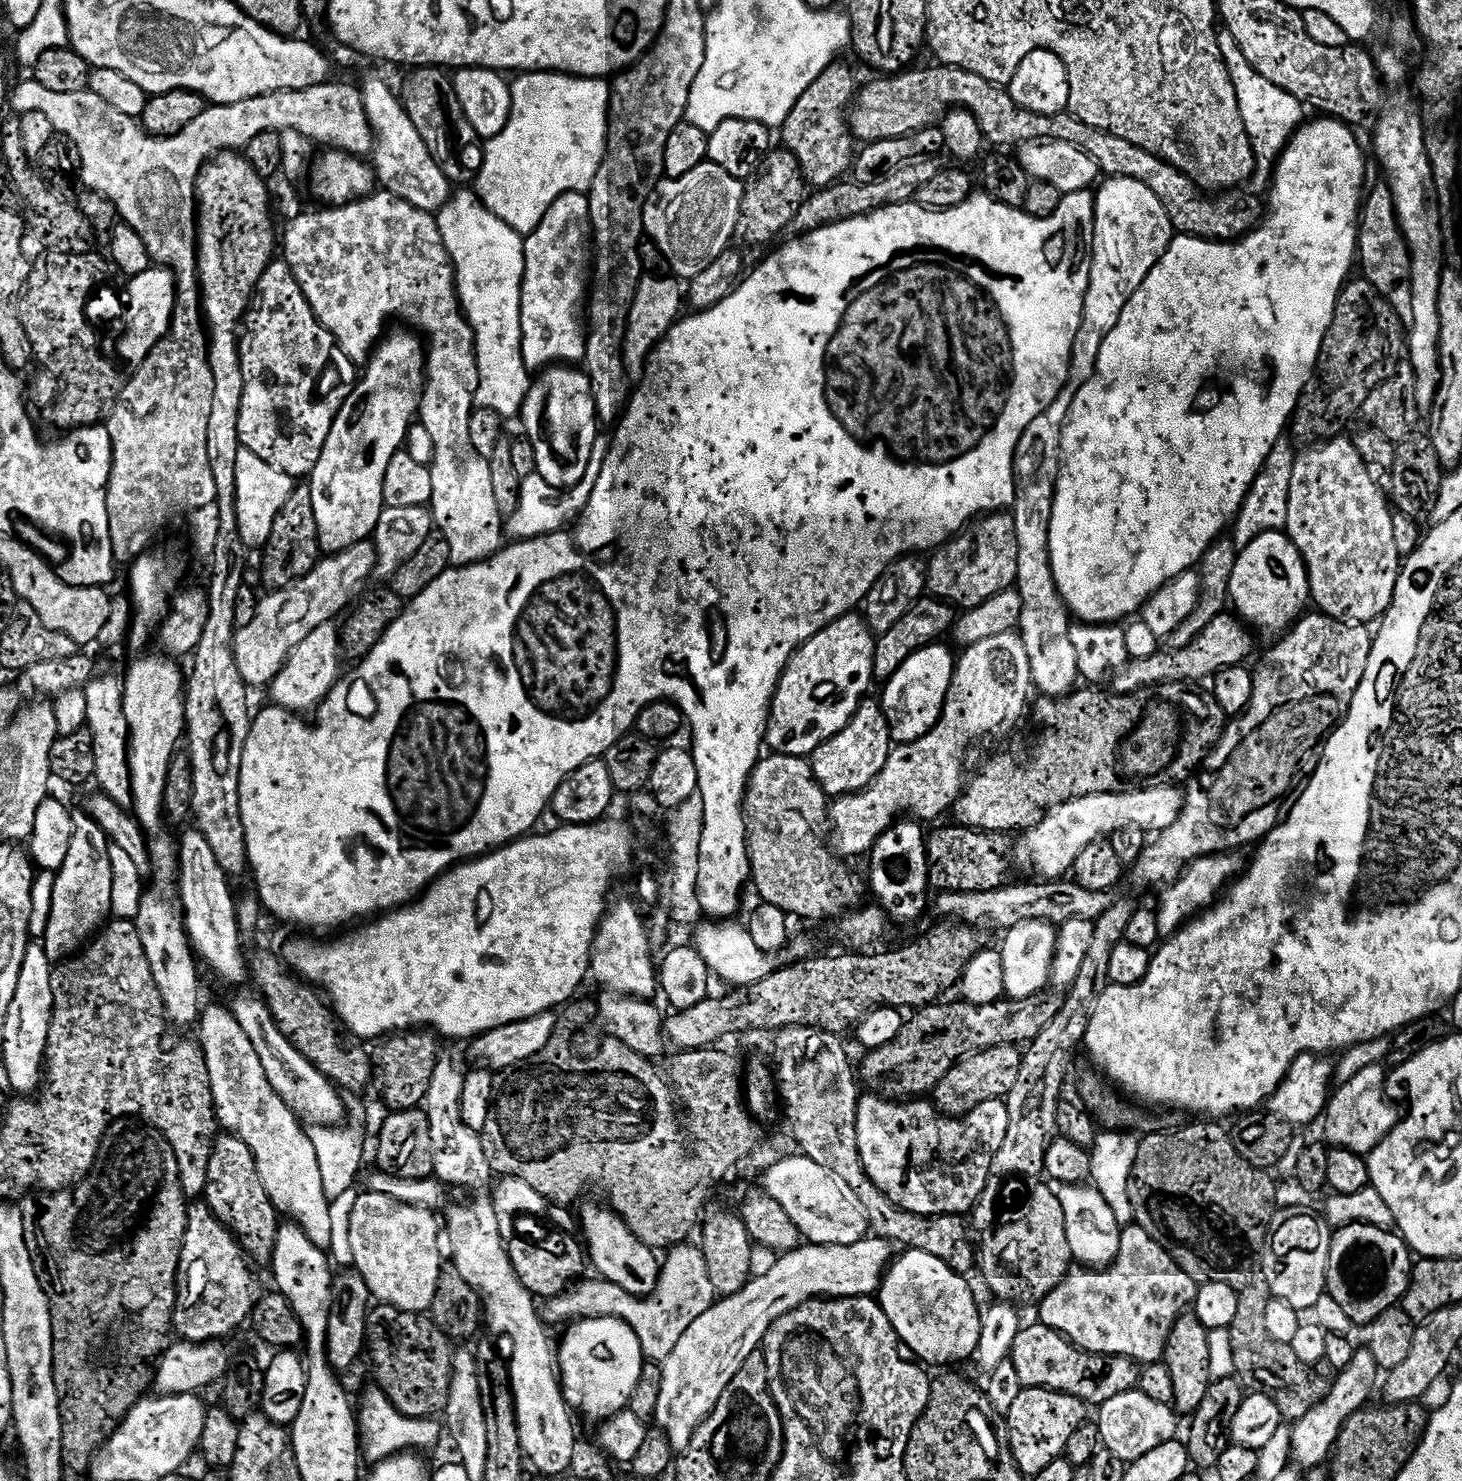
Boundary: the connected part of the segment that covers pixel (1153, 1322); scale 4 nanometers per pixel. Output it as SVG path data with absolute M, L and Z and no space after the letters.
M1133 1222L1123 1229L1121 1245L1115 1261L1108 1267L1076 1266L1071 1269L1059 1286L1038 1305L1039 1323L1066 1337L1084 1352L1103 1356L1125 1356L1137 1364L1158 1364L1163 1361L1170 1330L1179 1316L1185 1315L1195 1305L1197 1285L1170 1258L1170 1254L1146 1230Z

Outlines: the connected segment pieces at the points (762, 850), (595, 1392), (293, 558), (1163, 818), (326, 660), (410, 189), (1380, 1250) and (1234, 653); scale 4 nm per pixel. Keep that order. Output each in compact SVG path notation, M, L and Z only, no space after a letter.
M768 754L761 759L760 763L756 765L755 770L752 772L748 789L744 795L744 821L746 822L746 830L748 831L748 857L750 858L750 866L752 867L750 884L753 889L756 887L757 894L761 896L759 899L763 903L769 904L770 906L778 906L792 918L801 916L804 920L828 920L831 916L836 918L841 914L847 913L849 910L855 909L863 901L860 899L863 898L864 892L866 896L865 877L861 873L859 876L858 873L851 872L844 865L847 863L841 857L835 855L833 849L826 843L830 836L830 798L822 790L820 783L814 778L812 765L805 757Z
M613 1316L581 1320L573 1323L568 1330L564 1341L558 1344L558 1375L564 1401L579 1415L581 1412L597 1422L625 1411L646 1363L638 1334L634 1334L626 1322Z
M293 487L290 498L274 518L274 530L270 530L268 543L262 549L264 555L264 584L265 589L275 590L290 586L300 580L322 559L318 522L314 522L314 506L312 505L311 487Z
M1176 786L1163 788L1142 788L1130 792L1110 794L1090 794L1053 808L1038 822L1038 826L1028 829L1018 840L1018 852L1024 855L1028 864L1036 864L1037 877L1045 881L1059 880L1071 873L1074 862L1086 846L1095 840L1111 837L1122 826L1138 826L1146 834L1165 832L1178 818L1184 805L1185 793Z
M335 623L323 624L310 634L310 638L302 638L298 646L288 655L288 661L275 676L270 685L272 691L271 703L277 708L295 710L297 713L307 713L324 703L329 690L334 687L342 675L340 669L342 657L342 636Z
M376 76L362 84L360 93L374 133L374 151L370 160L379 187L410 202L412 206L418 206L420 210L433 214L439 212L440 207L453 195L453 185L446 174L442 174L438 162L434 162L430 150L426 150L426 142L422 142L422 134L414 130L414 122L410 122L406 110L400 104L399 95L386 81Z
M1347 1224L1344 1228L1335 1229L1330 1242L1330 1262L1328 1263L1327 1295L1334 1298L1354 1326L1372 1325L1380 1315L1403 1301L1409 1282L1412 1281L1413 1253L1404 1237L1395 1231L1369 1224Z
M1224 611L1221 616L1214 618L1190 646L1182 646L1171 650L1155 652L1150 658L1141 660L1129 659L1126 666L1122 666L1110 677L1111 691L1118 694L1130 694L1155 684L1169 684L1170 682L1204 682L1216 675L1223 668L1238 668L1252 652L1253 629L1239 615L1231 611Z

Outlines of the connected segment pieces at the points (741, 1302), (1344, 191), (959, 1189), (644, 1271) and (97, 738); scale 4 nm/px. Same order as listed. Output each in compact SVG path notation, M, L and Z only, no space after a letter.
M869 1235L863 1240L854 1242L850 1246L830 1246L829 1244L809 1244L807 1242L801 1243L800 1247L793 1252L785 1252L777 1255L774 1267L771 1270L763 1270L759 1274L753 1275L748 1281L748 1285L733 1296L726 1296L717 1299L715 1304L710 1306L710 1310L706 1310L706 1314L701 1314L700 1317L690 1325L690 1330L686 1330L686 1334L682 1334L682 1339L678 1341L678 1346L674 1346L674 1350L670 1350L670 1354L664 1361L662 1361L662 1394L658 1394L658 1410L654 1417L655 1427L664 1431L666 1438L670 1442L670 1446L677 1453L683 1454L690 1446L692 1435L694 1435L701 1426L704 1425L704 1419L707 1418L715 1408L721 1407L722 1401L728 1391L730 1382L739 1370L743 1363L749 1358L750 1354L754 1354L756 1349L763 1345L766 1334L774 1326L774 1322L778 1322L778 1318L782 1318L786 1314L790 1314L790 1310L794 1310L798 1306L802 1306L807 1300L841 1300L842 1298L854 1298L855 1296L872 1296L879 1293L880 1282L884 1278L884 1273L887 1272L889 1264L894 1259L894 1245L891 1240L884 1240L881 1236Z
M1339 118L1320 119L1324 120L1309 119L1301 124L1292 135L1292 141L1287 148L1280 153L1270 181L1272 189L1266 195L1266 211L1260 223L1247 236L1231 242L1221 242L1203 240L1201 236L1173 235L1170 246L1162 254L1154 270L1146 274L1146 282L1142 282L1142 286L1134 290L1134 298L1126 302L1126 310L1122 310L1118 326L1114 326L1110 334L1106 334L1106 342L1102 342L1102 350L1098 353L1094 378L1090 378L1090 382L1086 382L1086 386L1078 390L1070 406L1070 414L1064 419L1062 430L1060 477L1054 498L1054 518L1050 518L1050 562L1060 596L1077 621L1086 624L1127 621L1135 617L1143 609L1144 603L1158 590L1162 590L1162 586L1166 586L1184 572L1193 571L1208 547L1221 539L1225 535L1226 526L1235 521L1270 450L1274 450L1274 446L1289 427L1296 412L1296 403L1316 369L1322 342L1336 313L1340 291L1353 275L1354 265L1358 260L1356 237L1362 197L1366 192L1364 152L1352 133L1355 131Z
M875 1094L859 1097L857 1142L864 1172L894 1206L911 1214L959 1216L971 1213L992 1177L992 1163L1006 1138L1006 1129L1010 1127L1007 1103L1004 1100L982 1102L982 1106L957 1118L945 1116L935 1103L928 1101L927 1104L926 1101L924 1098L912 1098L907 1102L897 1102Z
M592 1204L589 1206L588 1209L585 1210L584 1220L582 1216L582 1232L584 1228L584 1236L582 1235L582 1240L583 1240L583 1243L586 1245L586 1256L587 1256L587 1259L590 1261L591 1267L593 1264L593 1266L596 1267L598 1271L600 1271L600 1272L597 1272L599 1279L609 1280L610 1282L614 1282L614 1286L622 1286L622 1290L626 1290L626 1294L634 1294L635 1296L638 1296L641 1298L645 1296L650 1296L658 1286L658 1278L660 1277L660 1269L662 1267L661 1257L659 1258L656 1257L659 1255L657 1255L657 1253L653 1251L653 1249L647 1248L647 1246L643 1244L643 1242L641 1242L641 1240L638 1237L636 1237L636 1235L632 1233L632 1231L630 1231L630 1229L626 1226L626 1222L624 1221L624 1219L622 1219L622 1217L620 1216L617 1216L616 1213L612 1211L611 1207L608 1207L608 1206L603 1206L603 1207L604 1208L599 1208L598 1205Z
M95 677L85 685L86 728L94 742L95 774L93 779L99 788L120 807L129 809L132 805L131 780L128 768L129 726L124 712L124 693L121 681L116 677Z

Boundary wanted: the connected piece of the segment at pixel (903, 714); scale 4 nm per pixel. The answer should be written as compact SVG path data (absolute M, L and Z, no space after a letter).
M937 642L911 655L898 668L897 674L892 675L883 685L884 692L882 698L880 697L880 705L886 714L895 745L917 741L940 721L956 661L955 655L952 656L942 645Z

